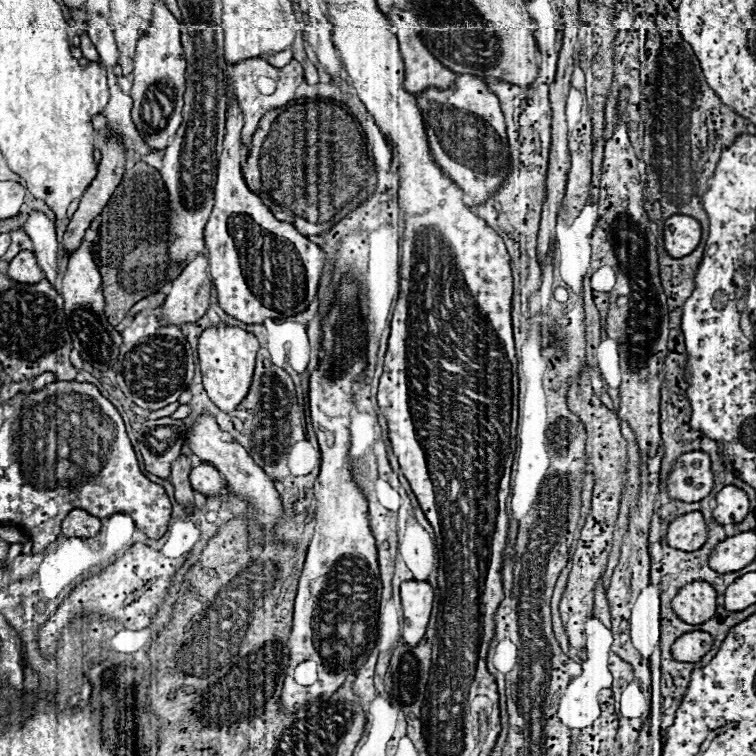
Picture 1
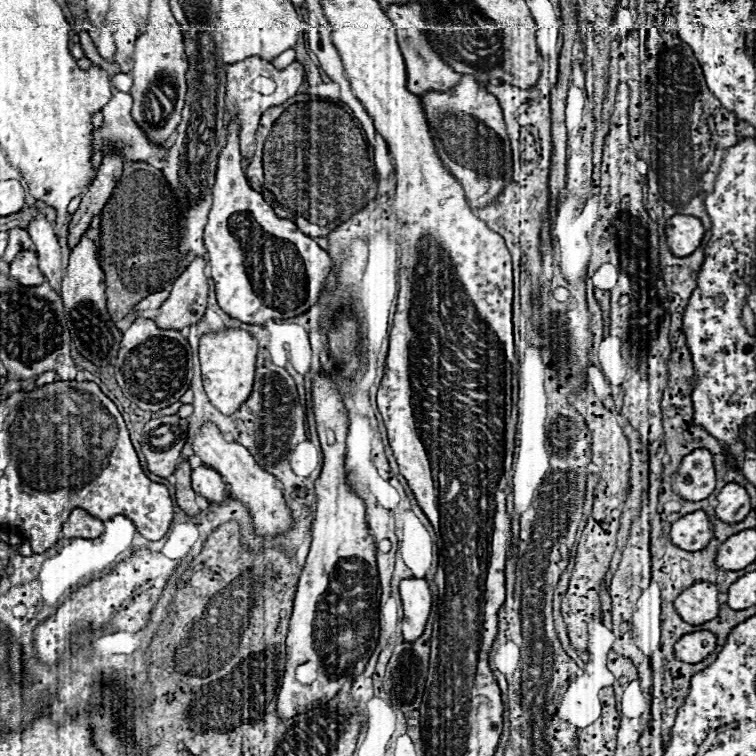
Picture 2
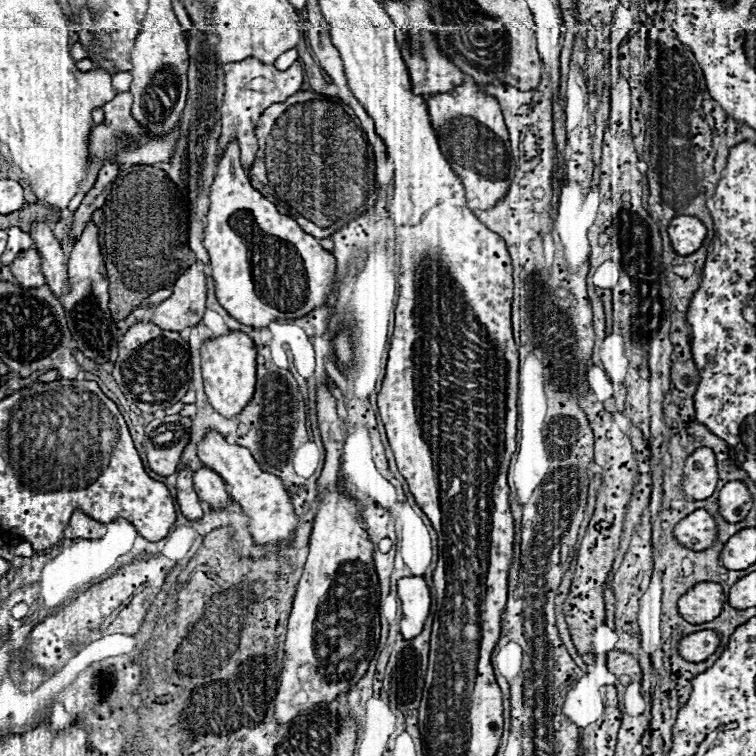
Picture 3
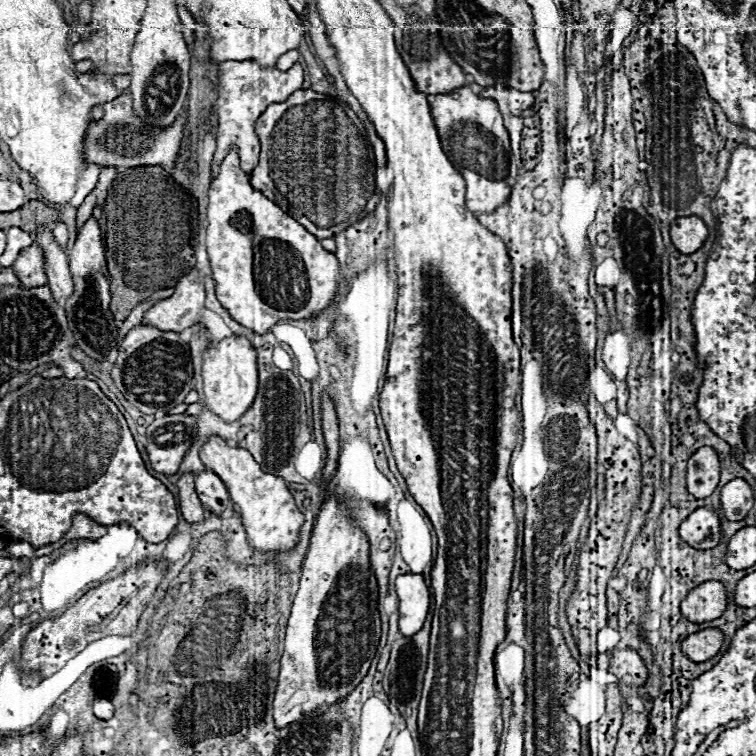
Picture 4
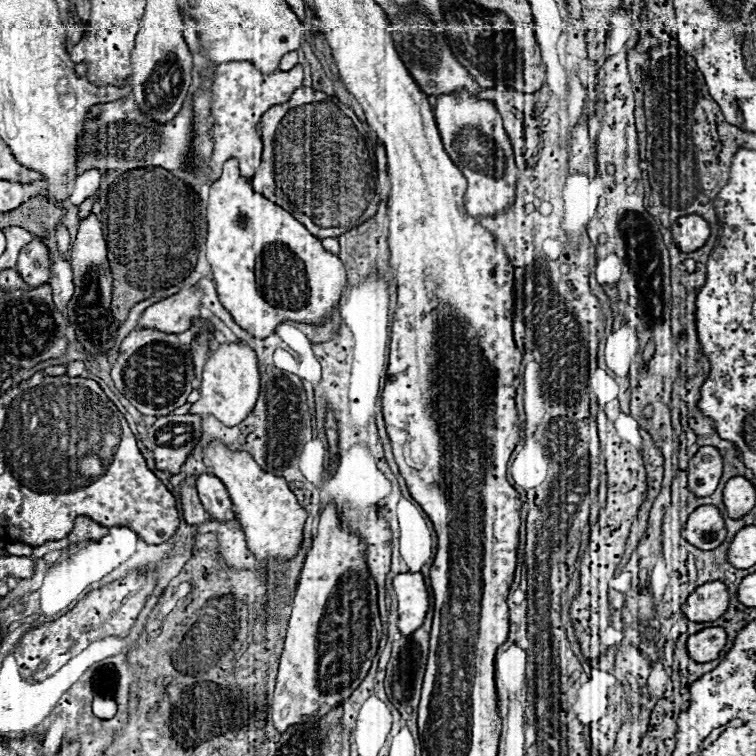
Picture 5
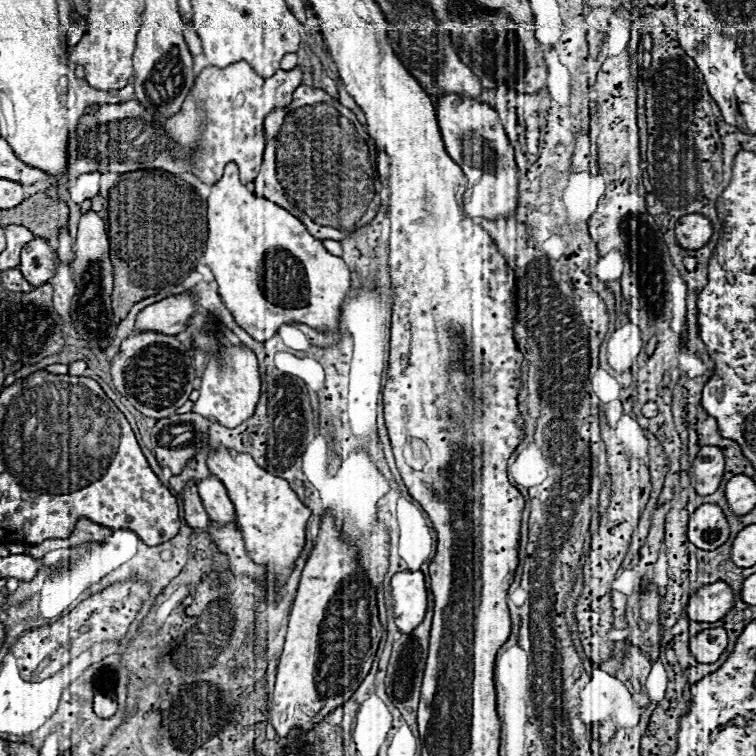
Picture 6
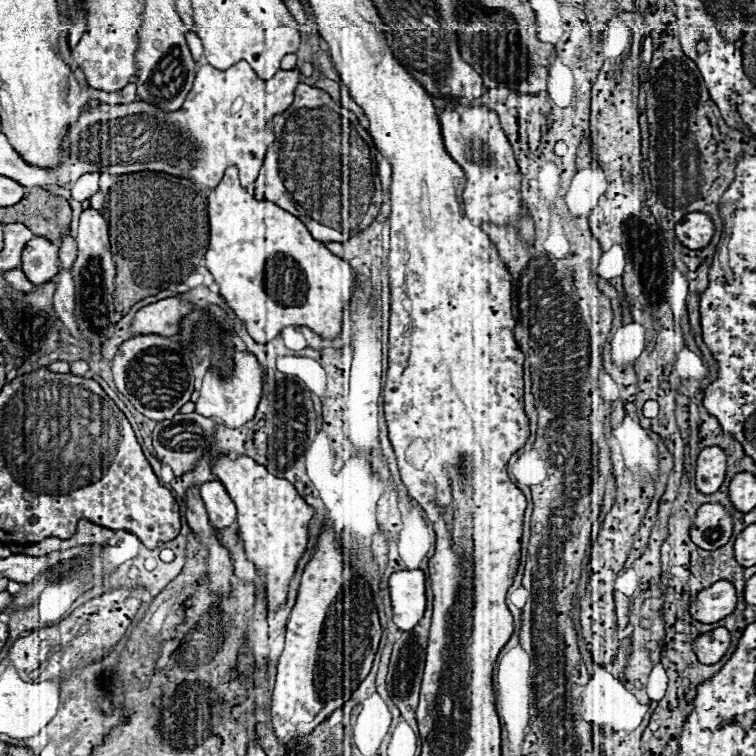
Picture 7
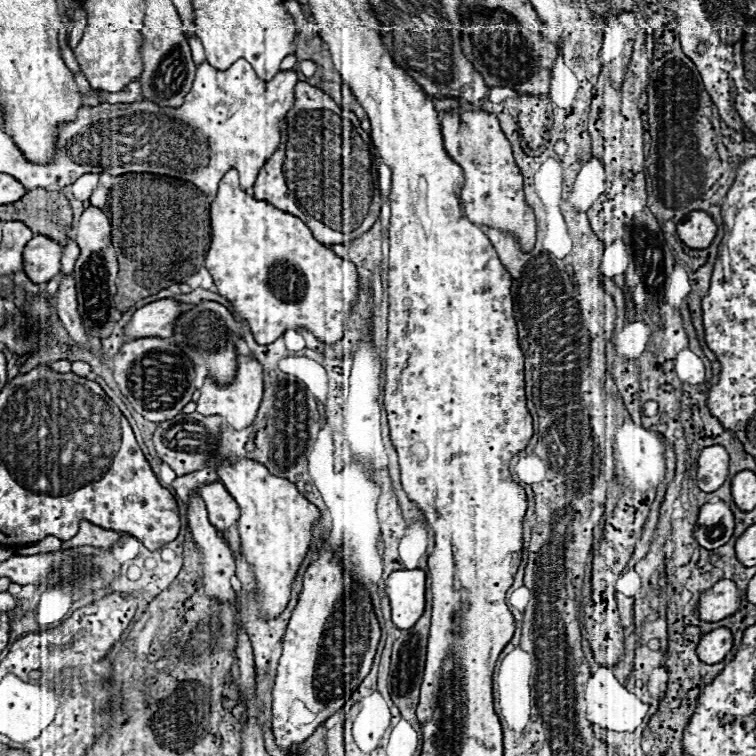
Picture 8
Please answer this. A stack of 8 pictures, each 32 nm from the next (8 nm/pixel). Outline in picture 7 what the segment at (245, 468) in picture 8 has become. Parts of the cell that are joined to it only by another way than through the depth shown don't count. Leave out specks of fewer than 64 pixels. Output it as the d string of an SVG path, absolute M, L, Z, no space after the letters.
M218 454L210 458L210 468L212 474L216 474L216 478L226 486L230 498L236 504L236 522L244 542L244 552L260 572L266 606L268 610L278 610L280 604L284 604L286 600L288 582L296 570L296 564L306 550L308 522L314 516L314 508L310 508L298 496L298 492L288 480L272 476L250 456L232 458L228 454Z

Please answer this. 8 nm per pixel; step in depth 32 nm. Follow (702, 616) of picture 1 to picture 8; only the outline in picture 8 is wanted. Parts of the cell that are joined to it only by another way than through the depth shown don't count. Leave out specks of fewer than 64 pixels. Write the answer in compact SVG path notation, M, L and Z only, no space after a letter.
M720 580L700 594L696 614L704 622L718 622L740 608L740 594L732 580Z

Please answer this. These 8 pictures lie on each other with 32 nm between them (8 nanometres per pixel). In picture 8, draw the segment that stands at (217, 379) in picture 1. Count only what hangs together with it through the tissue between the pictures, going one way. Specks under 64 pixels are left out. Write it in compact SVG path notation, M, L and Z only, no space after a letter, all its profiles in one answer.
M236 356L238 364L236 364L236 376L230 384L220 386L218 382L214 382L210 376L206 376L204 386L200 388L200 398L198 398L198 408L196 412L204 414L204 416L222 416L226 420L228 426L232 426L234 430L246 428L258 412L260 400L262 400L262 366L258 364L258 360L254 356Z

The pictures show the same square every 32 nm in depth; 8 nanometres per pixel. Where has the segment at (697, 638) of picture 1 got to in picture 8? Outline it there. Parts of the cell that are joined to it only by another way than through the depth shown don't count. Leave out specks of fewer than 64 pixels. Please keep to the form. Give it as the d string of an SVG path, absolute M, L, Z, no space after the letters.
M716 628L704 634L696 646L696 654L704 664L716 664L724 660L724 656L732 648L732 634L728 628Z

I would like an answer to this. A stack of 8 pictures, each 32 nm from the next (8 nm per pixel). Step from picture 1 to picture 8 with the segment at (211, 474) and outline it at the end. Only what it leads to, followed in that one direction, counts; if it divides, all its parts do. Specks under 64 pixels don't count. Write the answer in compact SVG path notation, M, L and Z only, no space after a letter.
M212 482L200 488L200 496L206 502L210 522L218 532L226 532L230 526L238 522L240 510L238 504L228 496L228 490L220 482Z

